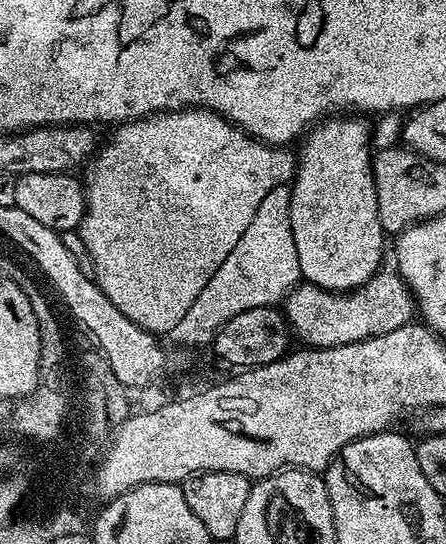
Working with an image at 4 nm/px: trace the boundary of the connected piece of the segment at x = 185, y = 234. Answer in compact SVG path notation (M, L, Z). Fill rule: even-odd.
M170 109L168 111L163 111L160 113L154 113L152 115L146 115L143 119L134 119L130 122L120 124L116 128L117 131L113 135L113 140L110 141L109 147L102 146L100 148L99 154L88 164L89 176L83 179L83 184L85 188L85 215L82 217L82 221L79 226L79 232L83 239L84 245L87 245L87 252L91 255L91 261L94 262L94 273L96 275L95 282L98 287L100 287L101 292L106 295L111 301L111 305L115 305L115 309L119 309L119 313L123 313L128 319L132 321L135 325L139 325L144 329L144 331L151 331L154 333L168 333L171 329L175 328L175 325L179 321L183 320L184 314L187 313L187 309L191 308L194 304L196 298L199 297L199 293L203 291L203 287L207 285L208 281L211 280L212 275L217 269L223 265L223 261L226 261L227 255L235 249L236 243L241 237L243 237L244 230L251 225L252 218L255 217L256 210L259 209L260 202L263 201L263 197L267 195L270 191L275 189L276 186L281 184L288 184L290 180L294 178L295 175L295 159L291 154L288 155L288 150L278 149L276 146L262 143L260 139L253 138L252 135L248 135L246 131L241 130L236 123L230 123L228 119L224 119L222 115L217 114L215 111L206 111L204 109Z

